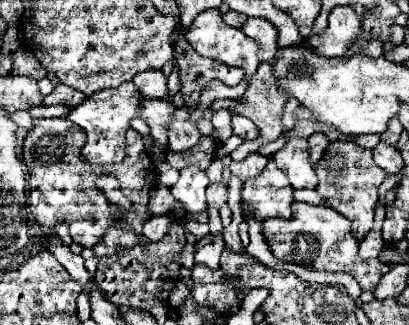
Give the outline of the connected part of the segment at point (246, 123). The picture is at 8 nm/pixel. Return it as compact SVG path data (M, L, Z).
M236 116L232 120L232 132L242 140L256 140L260 136L260 130L256 128L256 124L246 116Z

